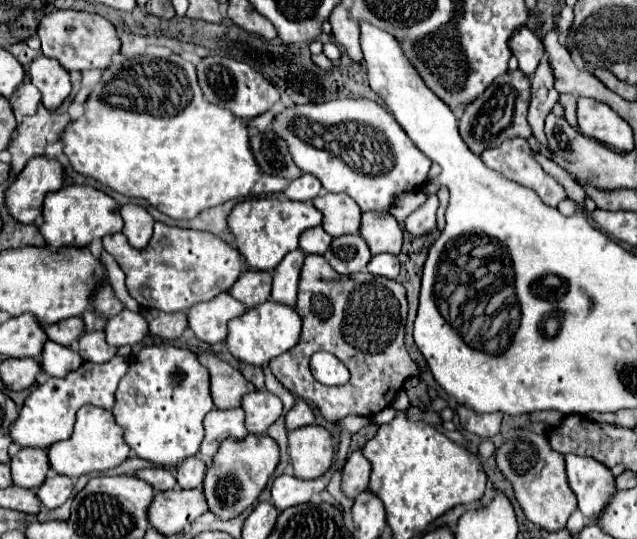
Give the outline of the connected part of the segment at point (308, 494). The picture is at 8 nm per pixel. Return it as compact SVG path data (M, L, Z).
M334 467L326 475L322 475L318 479L312 479L312 481L302 481L302 479L296 479L294 475L280 475L280 477L276 477L274 483L272 483L274 507L278 511L284 511L288 507L308 503L314 493L324 491L324 487L328 485L332 473L334 473Z

